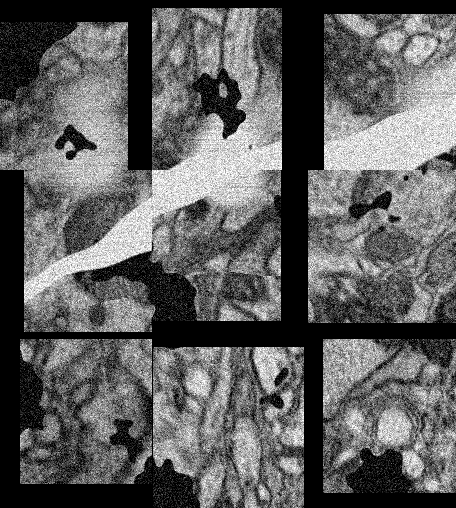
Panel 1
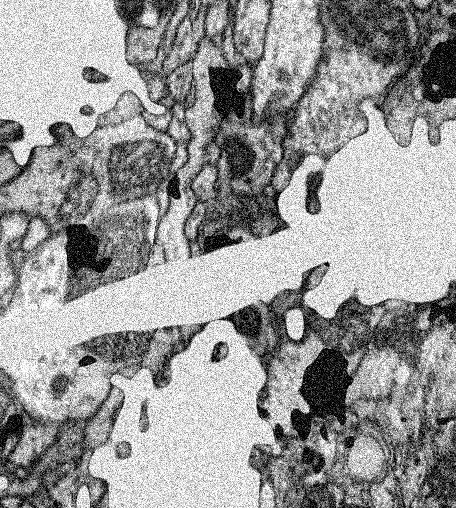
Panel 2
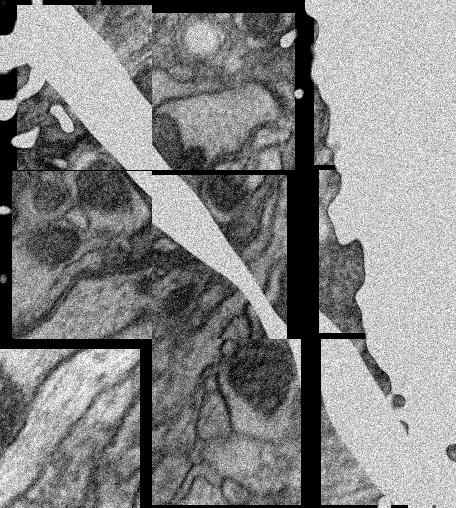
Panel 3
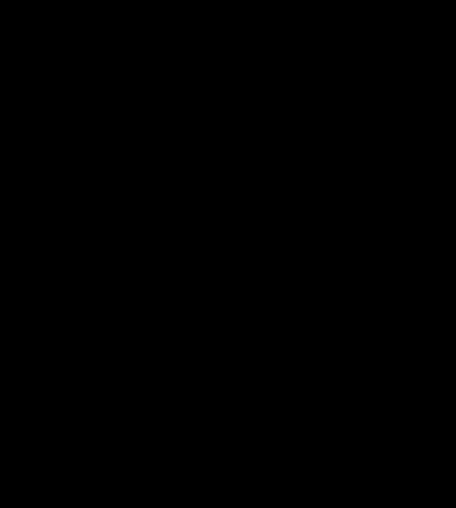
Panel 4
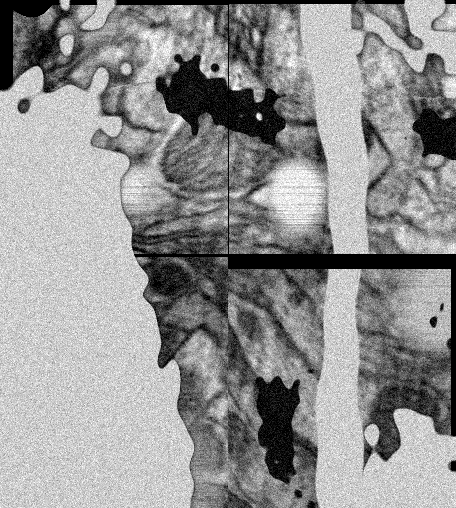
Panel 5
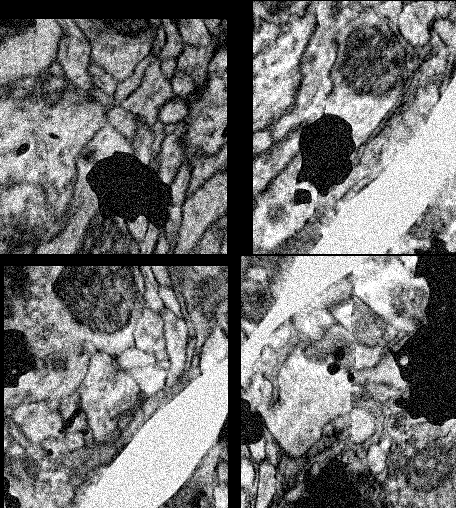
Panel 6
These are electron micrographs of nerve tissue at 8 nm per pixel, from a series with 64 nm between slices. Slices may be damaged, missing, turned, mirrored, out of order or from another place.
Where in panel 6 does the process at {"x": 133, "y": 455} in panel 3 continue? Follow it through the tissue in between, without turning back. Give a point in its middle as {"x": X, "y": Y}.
{"x": 174, "y": 112}

